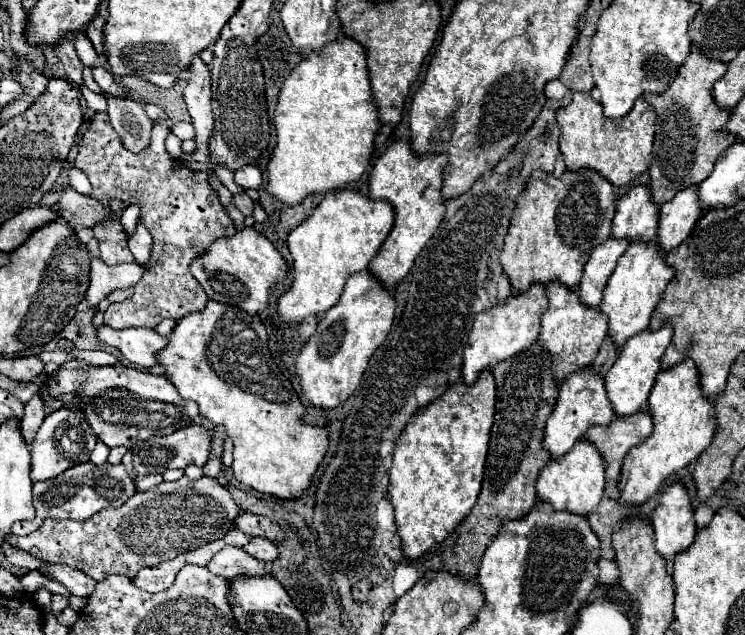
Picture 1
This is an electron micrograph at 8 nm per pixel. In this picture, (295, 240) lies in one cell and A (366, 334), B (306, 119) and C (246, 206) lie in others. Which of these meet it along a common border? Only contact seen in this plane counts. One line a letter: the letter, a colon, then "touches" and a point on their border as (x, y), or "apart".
A: touches (342, 292)
B: touches (334, 190)
C: apart

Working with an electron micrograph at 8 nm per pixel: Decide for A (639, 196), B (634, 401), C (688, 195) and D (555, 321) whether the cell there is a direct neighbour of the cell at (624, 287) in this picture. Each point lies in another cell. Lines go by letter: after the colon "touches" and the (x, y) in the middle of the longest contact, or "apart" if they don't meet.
A: touches (641, 241)
B: touches (631, 337)
C: touches (657, 250)
D: touches (607, 320)

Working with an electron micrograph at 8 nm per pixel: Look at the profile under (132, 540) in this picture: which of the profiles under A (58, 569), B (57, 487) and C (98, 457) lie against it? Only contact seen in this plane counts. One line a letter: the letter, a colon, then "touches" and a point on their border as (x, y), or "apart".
A: touches (72, 567)
B: touches (73, 519)
C: apart

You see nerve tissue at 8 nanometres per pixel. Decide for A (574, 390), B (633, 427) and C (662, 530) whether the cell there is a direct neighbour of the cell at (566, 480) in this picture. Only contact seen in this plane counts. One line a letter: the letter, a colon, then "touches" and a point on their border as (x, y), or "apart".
A: touches (568, 452)
B: touches (596, 449)
C: apart

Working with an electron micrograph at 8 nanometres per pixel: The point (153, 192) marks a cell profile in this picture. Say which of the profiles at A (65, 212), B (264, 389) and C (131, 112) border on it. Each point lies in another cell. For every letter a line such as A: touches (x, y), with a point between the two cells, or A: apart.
A: touches (103, 206)
B: touches (195, 312)
C: touches (121, 138)

